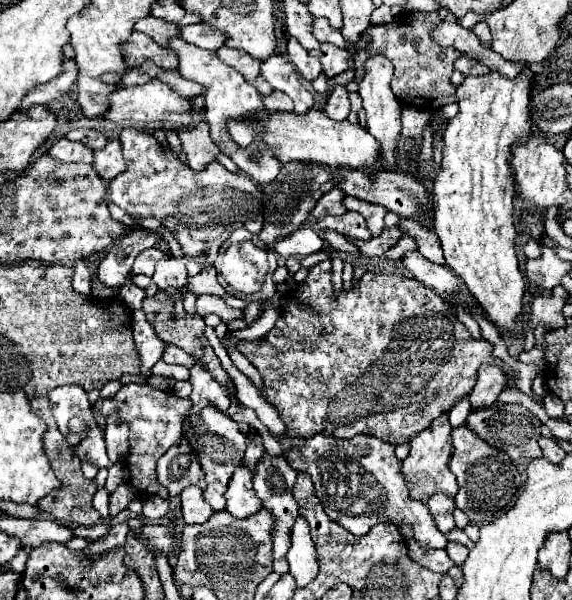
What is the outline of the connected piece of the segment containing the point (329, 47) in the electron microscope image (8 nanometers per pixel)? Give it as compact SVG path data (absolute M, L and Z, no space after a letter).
M321 44L319 50L311 50L311 56L319 58L323 74L327 78L333 78L337 74L341 74L343 70L347 70L347 62L349 62L349 52L345 48L337 48L333 44Z

